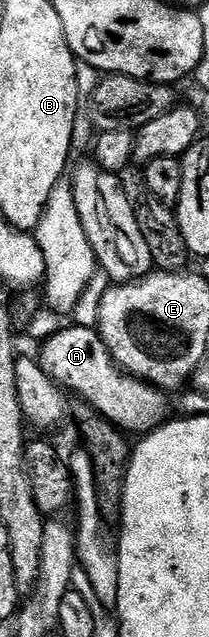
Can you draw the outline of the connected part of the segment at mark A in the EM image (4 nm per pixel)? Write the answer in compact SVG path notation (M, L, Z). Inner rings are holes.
M71 323L46 338L42 345L43 354L38 354L37 360L52 381L68 390L71 388L87 405L93 407L99 417L110 421L124 434L152 433L159 426L166 425L172 416L172 402L168 394L121 369L105 347L98 328Z

